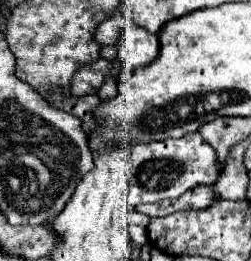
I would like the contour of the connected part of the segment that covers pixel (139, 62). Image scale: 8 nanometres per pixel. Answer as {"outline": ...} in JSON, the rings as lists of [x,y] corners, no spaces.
{"outline":[[[128,27],[120,33],[120,39],[116,41],[118,49],[118,61],[126,67],[144,67],[152,63],[158,55],[160,43],[154,33],[148,33],[140,27]]]}

